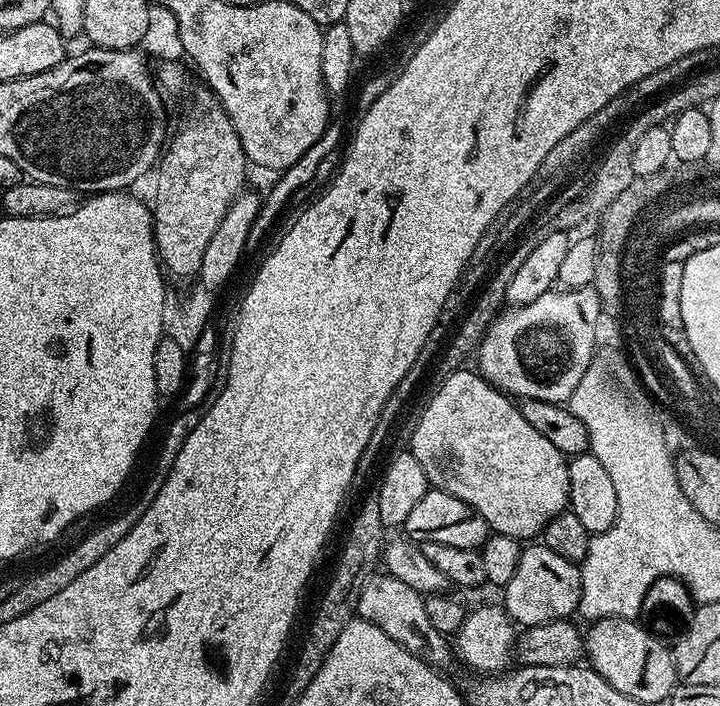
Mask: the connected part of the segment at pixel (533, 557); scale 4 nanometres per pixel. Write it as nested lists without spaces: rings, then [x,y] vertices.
[[[532,542],[521,551],[514,578],[503,585],[502,607],[517,625],[533,628],[546,622],[568,620],[577,615],[582,594],[579,567],[573,561],[554,554],[543,542]]]

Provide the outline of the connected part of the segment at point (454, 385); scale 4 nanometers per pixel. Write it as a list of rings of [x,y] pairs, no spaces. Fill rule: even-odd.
[[[459,370],[450,373],[448,377],[439,381],[440,389],[429,398],[428,404],[423,405],[423,412],[418,421],[417,429],[412,434],[410,451],[414,454],[414,458],[418,458],[418,462],[422,462],[422,470],[426,470],[426,478],[431,487],[440,488],[443,492],[449,492],[458,498],[462,498],[462,502],[470,505],[488,523],[488,527],[493,533],[501,532],[521,542],[531,541],[543,533],[544,527],[550,522],[550,518],[554,518],[559,512],[565,511],[569,507],[568,460],[564,453],[558,450],[558,446],[554,446],[554,442],[550,442],[550,438],[538,434],[538,430],[534,430],[534,426],[530,426],[530,422],[526,422],[526,418],[522,418],[519,407],[505,393],[489,384],[479,371],[466,371]]]

